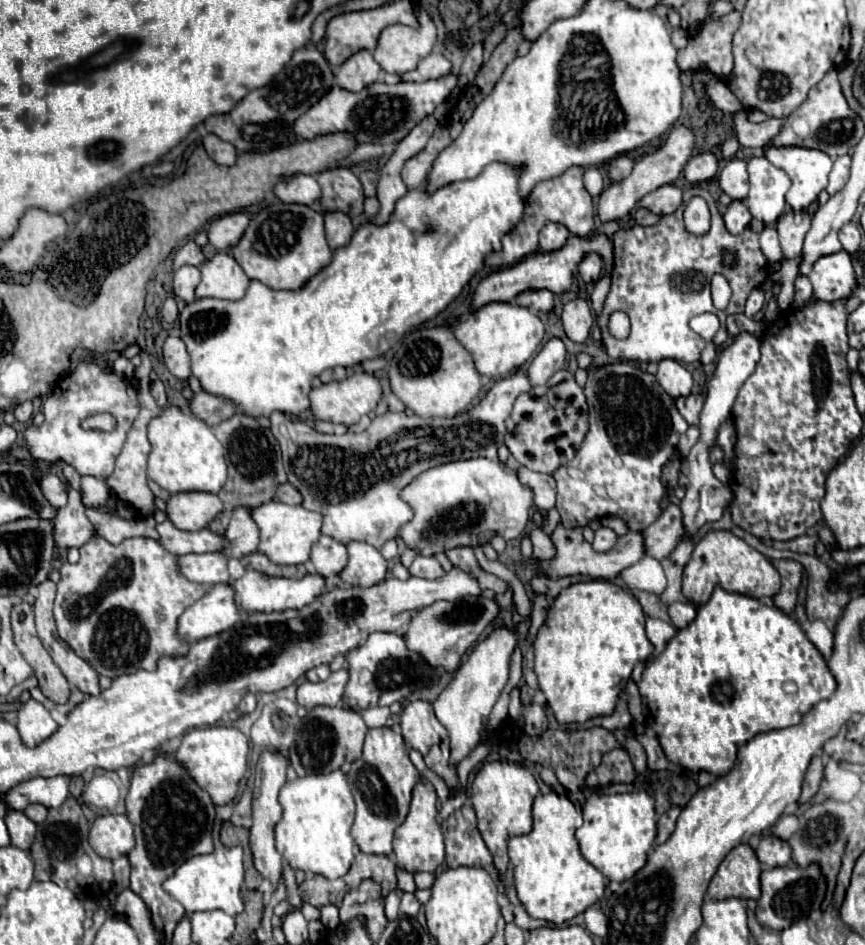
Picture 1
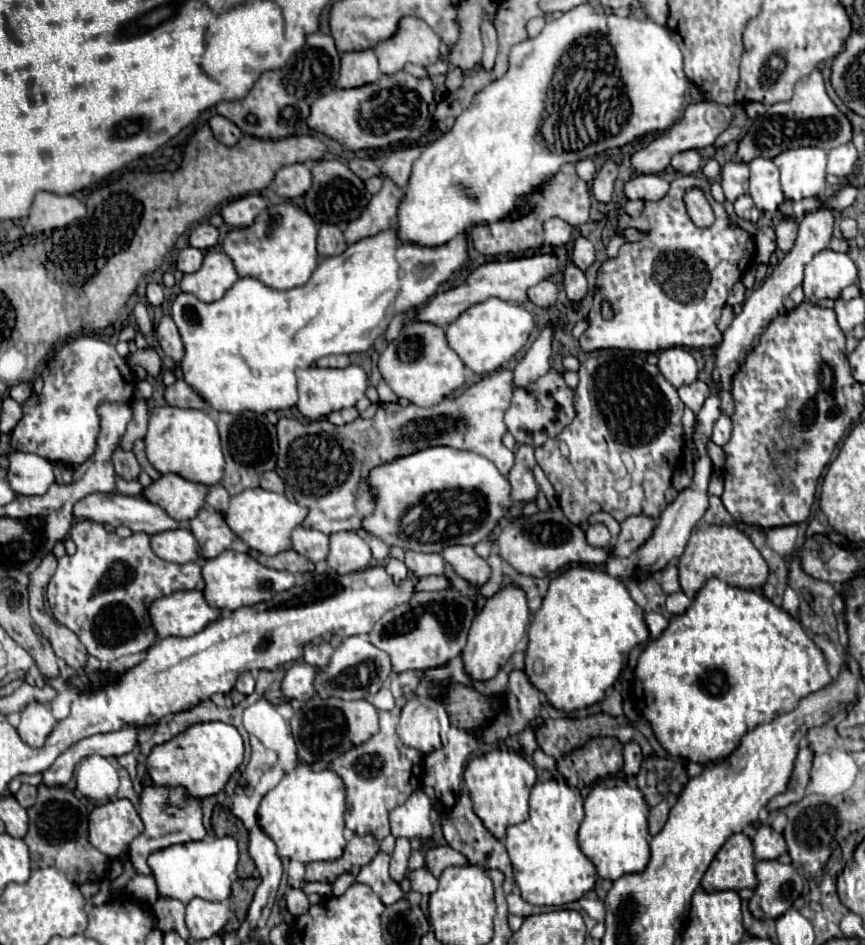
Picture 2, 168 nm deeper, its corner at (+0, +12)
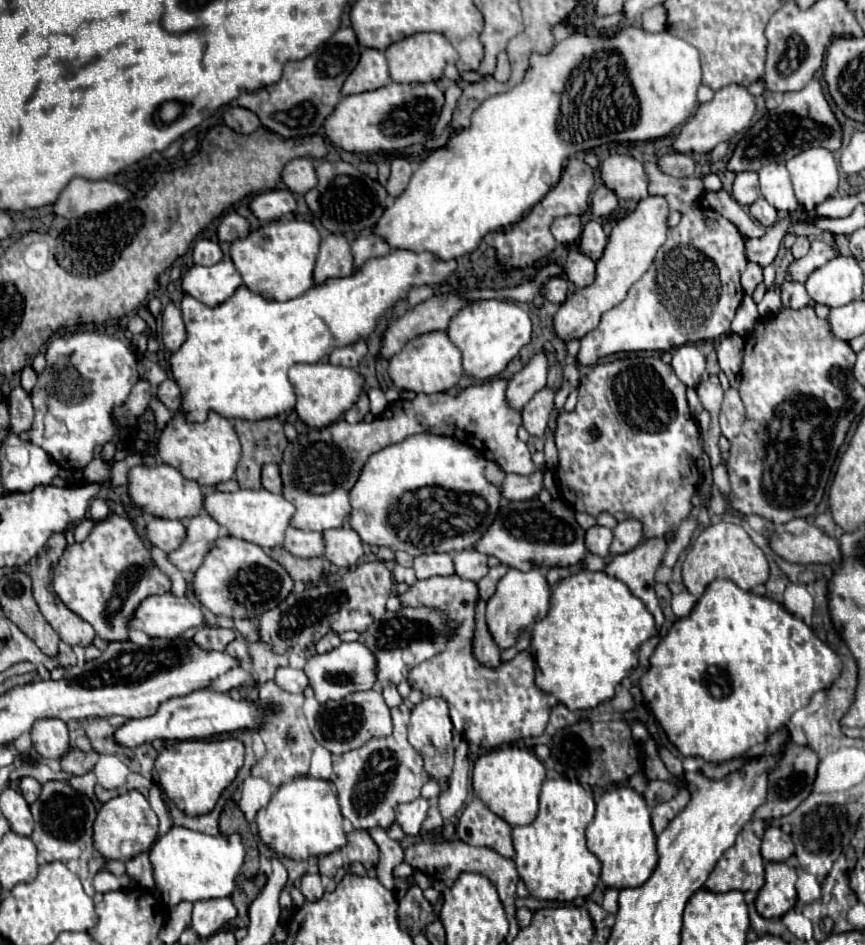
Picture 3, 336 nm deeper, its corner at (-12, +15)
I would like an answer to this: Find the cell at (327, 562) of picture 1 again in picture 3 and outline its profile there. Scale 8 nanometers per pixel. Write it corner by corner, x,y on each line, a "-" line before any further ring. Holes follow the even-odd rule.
289,527
285,531
283,549
287,549
293,557
321,557
325,543
321,541
321,533
315,531
301,531

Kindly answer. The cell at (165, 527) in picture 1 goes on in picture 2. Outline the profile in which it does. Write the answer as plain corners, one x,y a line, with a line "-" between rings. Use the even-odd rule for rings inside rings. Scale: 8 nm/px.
89,494
73,506
73,516
77,520
91,520
97,524
113,524
127,526
133,532
145,532
149,536
161,534
167,530
181,528
177,520
173,520
161,506
145,500
143,496
125,496
125,494

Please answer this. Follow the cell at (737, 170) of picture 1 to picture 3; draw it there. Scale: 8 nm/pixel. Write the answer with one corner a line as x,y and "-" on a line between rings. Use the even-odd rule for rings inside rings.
753,171
737,173
735,183
733,183
733,197
735,197
741,205
751,205
751,203
755,203
755,201
761,197
757,173
753,173

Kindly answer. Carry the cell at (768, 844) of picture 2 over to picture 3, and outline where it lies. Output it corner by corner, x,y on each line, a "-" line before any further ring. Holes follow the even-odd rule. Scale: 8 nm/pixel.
767,827
761,843
761,857
765,861
787,861
793,855
793,841
779,827

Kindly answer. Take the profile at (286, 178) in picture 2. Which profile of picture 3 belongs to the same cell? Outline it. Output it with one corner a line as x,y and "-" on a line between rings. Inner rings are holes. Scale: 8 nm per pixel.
307,157
289,161
283,167
281,179
287,185
287,189
291,189
293,193
307,193
309,189
313,189
317,185
317,175
315,175
313,161
307,159

